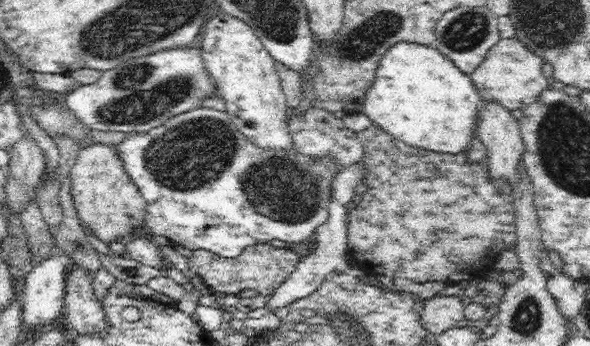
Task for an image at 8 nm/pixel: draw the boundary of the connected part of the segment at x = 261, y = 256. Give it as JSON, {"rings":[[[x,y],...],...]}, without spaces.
{"rings":[[[268,242],[248,246],[236,258],[226,258],[204,249],[194,250],[188,258],[188,268],[201,276],[201,280],[213,294],[224,292],[236,295],[241,290],[252,289],[257,290],[262,296],[270,297],[295,269],[300,258],[295,251],[286,247],[274,247]]]}

